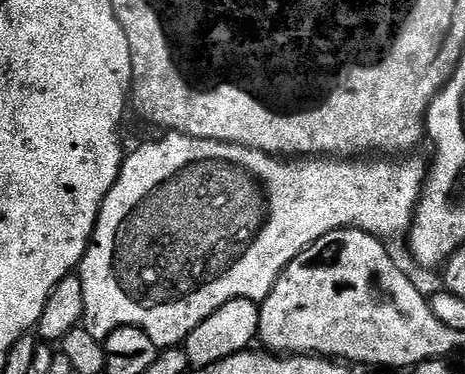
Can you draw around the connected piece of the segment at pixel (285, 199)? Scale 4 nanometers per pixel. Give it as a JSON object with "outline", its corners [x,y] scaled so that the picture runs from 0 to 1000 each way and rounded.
{"outline":[[[355,356],[348,372],[329,372],[305,393],[267,417],[260,457],[243,503],[217,551],[209,596],[200,604],[200,634],[191,663],[170,706],[170,733],[178,762],[178,826],[183,848],[178,872],[196,890],[196,901],[224,909],[247,880],[258,874],[297,874],[333,912],[342,933],[361,933],[396,920],[402,898],[419,882],[454,837],[462,837],[488,805],[508,799],[540,799],[559,805],[572,799],[583,773],[596,759],[596,746],[613,725],[634,684],[656,660],[669,658],[686,634],[714,618],[729,618],[744,607],[766,607],[770,618],[785,618],[794,628],[830,634],[828,628],[869,631],[888,604],[888,575],[897,564],[897,540],[905,535],[905,511],[914,503],[918,436],[888,420],[802,420],[796,436],[761,430],[757,422],[725,420],[598,420],[576,414],[570,404],[540,398],[503,382],[473,382],[428,366],[402,366],[378,356]]]}

